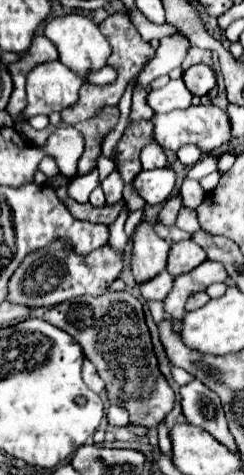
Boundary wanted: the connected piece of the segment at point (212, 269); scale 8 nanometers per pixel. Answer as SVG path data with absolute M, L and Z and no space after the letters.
M204 261L202 265L198 265L198 269L176 277L168 297L164 299L166 313L176 323L180 323L182 315L184 315L184 305L190 299L190 295L194 295L198 291L206 291L206 287L210 287L212 283L226 281L226 277L228 277L226 269L214 261Z

